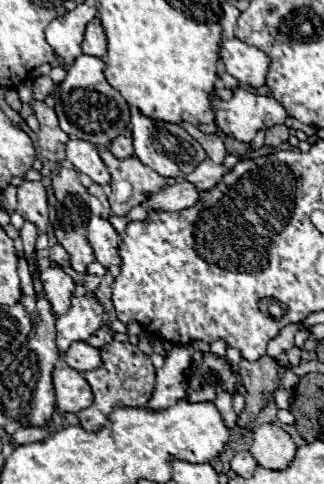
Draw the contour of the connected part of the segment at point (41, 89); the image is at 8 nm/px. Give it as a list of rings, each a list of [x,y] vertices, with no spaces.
[[[36,77],[34,79],[34,85],[32,85],[32,91],[34,91],[34,99],[38,101],[44,101],[44,97],[48,93],[52,93],[56,89],[56,85],[52,83],[50,77]]]

